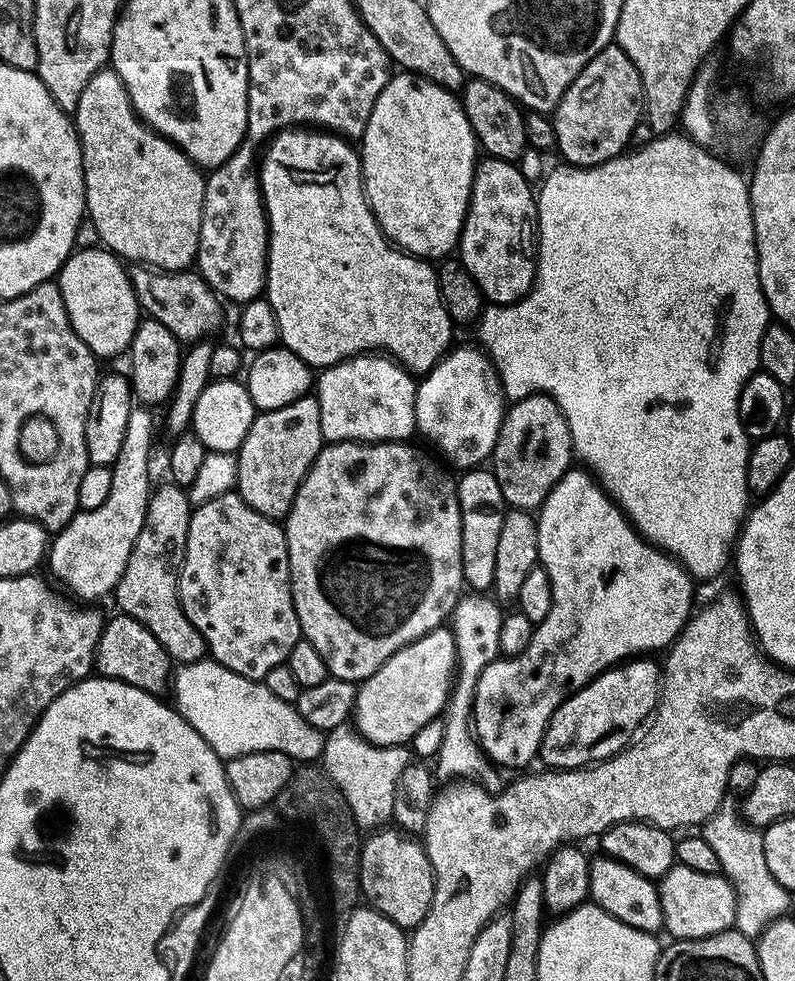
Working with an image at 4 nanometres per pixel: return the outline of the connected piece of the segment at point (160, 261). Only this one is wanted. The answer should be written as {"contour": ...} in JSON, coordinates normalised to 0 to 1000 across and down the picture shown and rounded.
{"contour":[[[143,71],[125,73],[108,88],[103,100],[98,104],[93,115],[93,125],[96,135],[101,138],[101,152],[106,158],[106,202],[108,205],[109,223],[122,232],[126,240],[126,249],[145,261],[151,262],[157,267],[165,267],[171,271],[185,271],[190,274],[206,278],[235,277],[248,268],[252,260],[252,240],[254,239],[254,222],[257,221],[257,203],[259,202],[259,190],[262,185],[258,176],[249,170],[230,153],[206,139],[199,138],[194,131],[187,130],[177,122],[171,114],[171,109],[166,106],[164,96],[153,84],[153,80]]]}

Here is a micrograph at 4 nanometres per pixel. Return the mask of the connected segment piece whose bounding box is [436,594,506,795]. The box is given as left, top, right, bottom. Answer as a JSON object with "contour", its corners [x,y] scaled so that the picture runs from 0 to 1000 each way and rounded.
{"contour":[[[589,606],[580,609],[566,630],[566,640],[574,652],[576,686],[558,729],[556,765],[548,772],[548,789],[555,796],[597,797],[619,810],[634,805],[636,795],[633,795],[628,782],[609,770],[597,751],[595,721],[599,718],[600,699],[606,687],[630,670],[631,634],[635,625],[628,619],[630,617],[620,609]]]}

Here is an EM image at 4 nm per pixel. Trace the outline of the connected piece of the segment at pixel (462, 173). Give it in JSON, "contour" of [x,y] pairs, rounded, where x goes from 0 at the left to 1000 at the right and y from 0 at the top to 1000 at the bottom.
{"contour":[[[517,75],[494,76],[493,85],[481,92],[481,100],[475,100],[475,108],[470,108],[470,116],[463,125],[460,137],[455,141],[455,174],[458,177],[458,197],[463,199],[463,209],[468,212],[468,217],[473,219],[473,224],[478,227],[478,233],[497,252],[509,256],[516,261],[525,263],[564,263],[575,256],[579,240],[584,233],[584,227],[589,221],[589,211],[594,201],[594,191],[599,180],[599,168],[601,166],[601,146],[597,133],[584,113],[582,105],[570,95],[564,94],[556,88],[551,88],[543,82],[536,82],[531,77]]]}

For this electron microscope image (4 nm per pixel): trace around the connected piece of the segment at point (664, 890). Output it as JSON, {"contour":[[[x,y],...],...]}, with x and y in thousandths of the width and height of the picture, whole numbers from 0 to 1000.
{"contour":[[[848,884],[828,901],[836,933],[835,945],[847,959],[883,958],[922,949],[926,941],[926,908],[909,892],[889,893],[878,887]]]}

